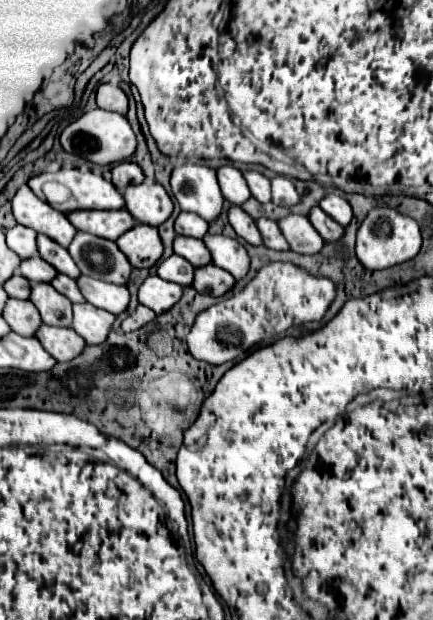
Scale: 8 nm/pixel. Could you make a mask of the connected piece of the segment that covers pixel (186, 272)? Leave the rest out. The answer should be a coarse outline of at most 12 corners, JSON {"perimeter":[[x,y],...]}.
{"perimeter":[[173,254],[159,264],[157,274],[169,282],[189,286],[193,268]]}

